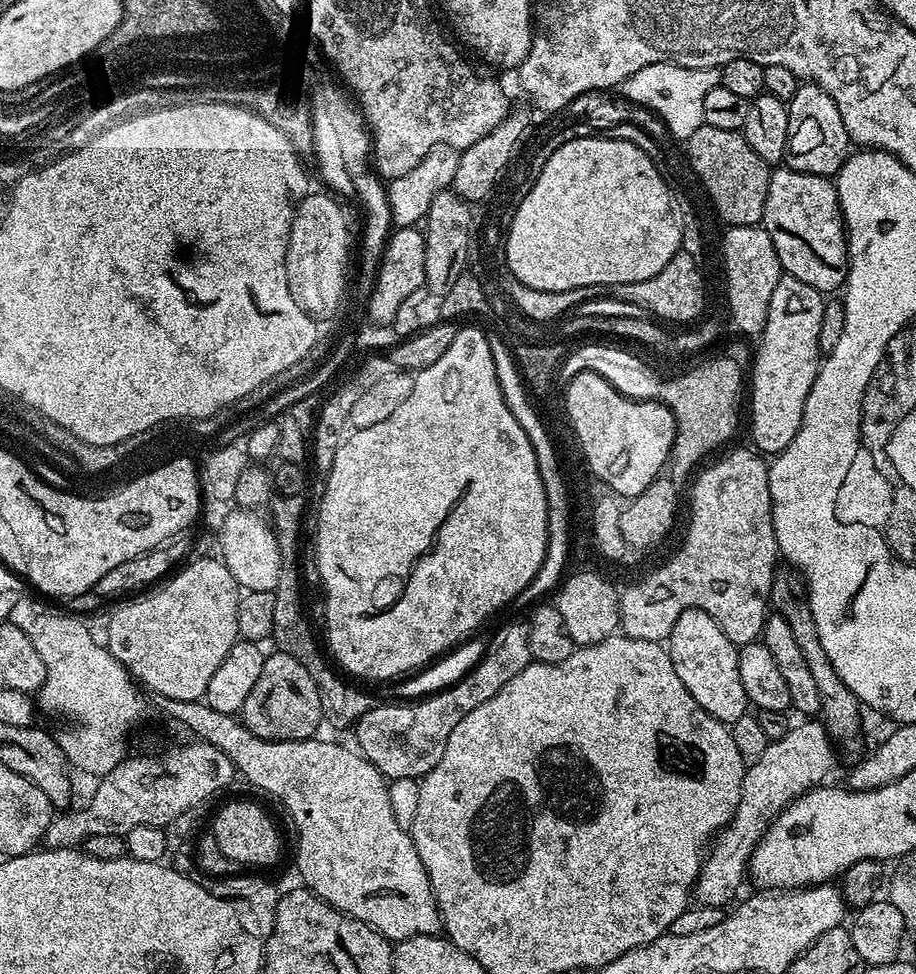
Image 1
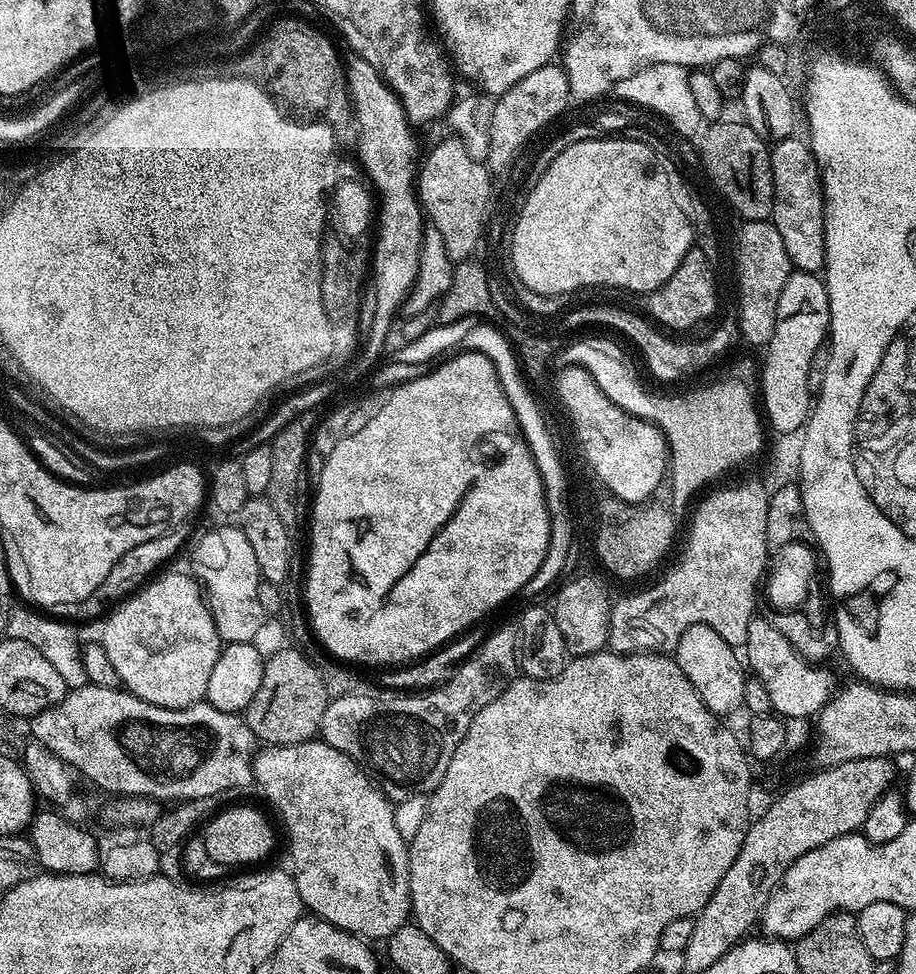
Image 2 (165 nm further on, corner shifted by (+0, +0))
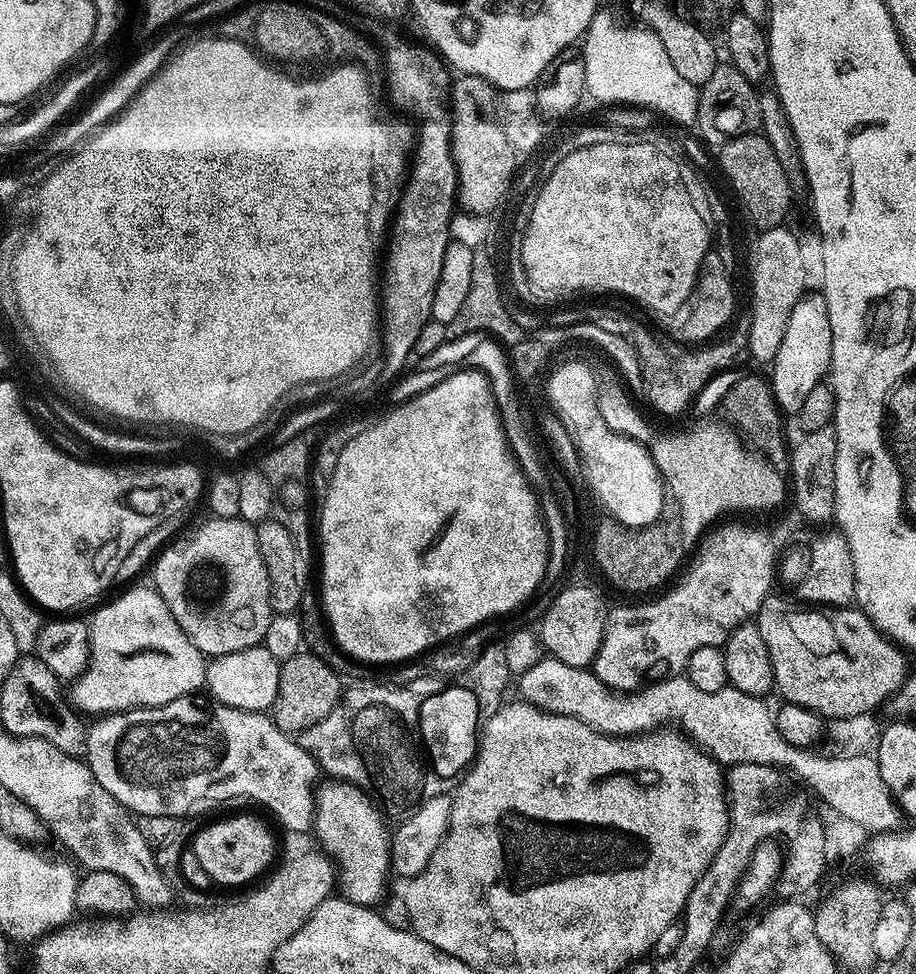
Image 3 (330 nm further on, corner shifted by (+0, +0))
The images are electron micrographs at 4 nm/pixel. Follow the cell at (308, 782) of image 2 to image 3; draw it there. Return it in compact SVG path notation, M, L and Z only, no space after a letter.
M337 778L327 782L314 792L314 833L338 873L339 895L355 904L379 905L392 872L390 828L384 825L385 817L373 797L358 785Z

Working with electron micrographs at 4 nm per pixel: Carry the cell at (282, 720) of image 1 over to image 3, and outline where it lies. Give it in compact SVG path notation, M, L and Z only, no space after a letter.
M307 650L283 661L278 678L278 694L270 709L270 715L277 726L283 732L299 734L314 726L314 722L322 722L322 718L334 710L342 695L340 680L336 676L339 676L337 669L312 656Z

